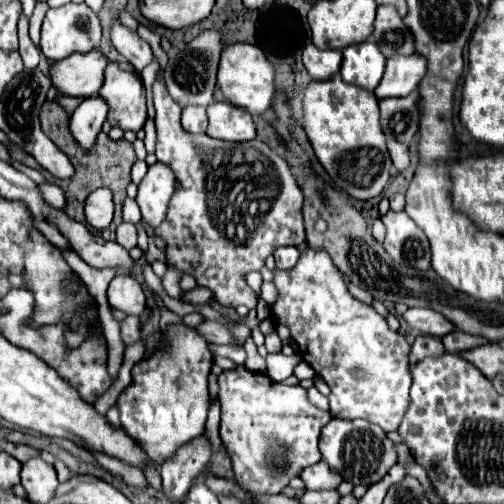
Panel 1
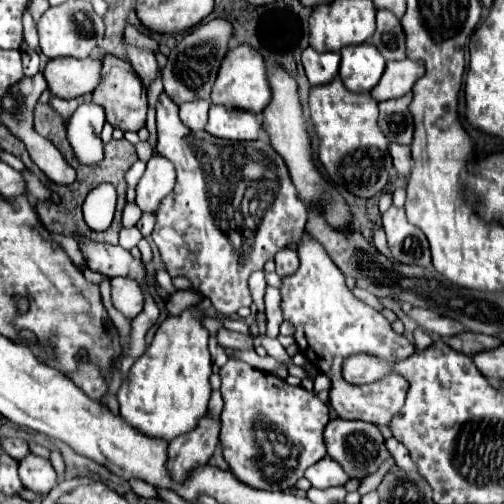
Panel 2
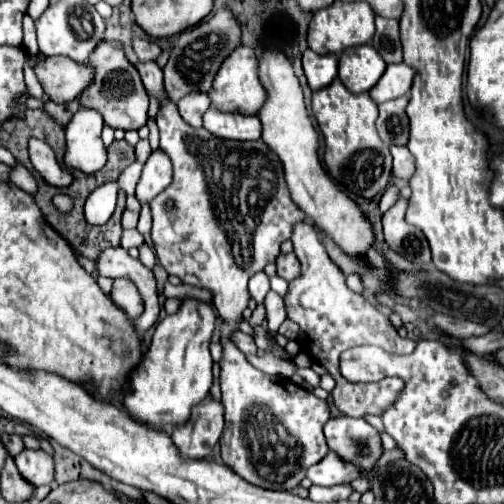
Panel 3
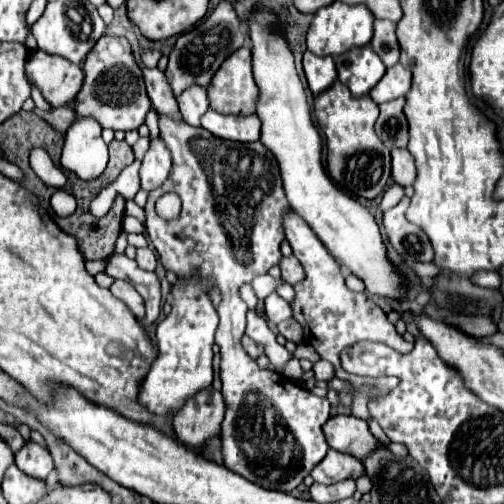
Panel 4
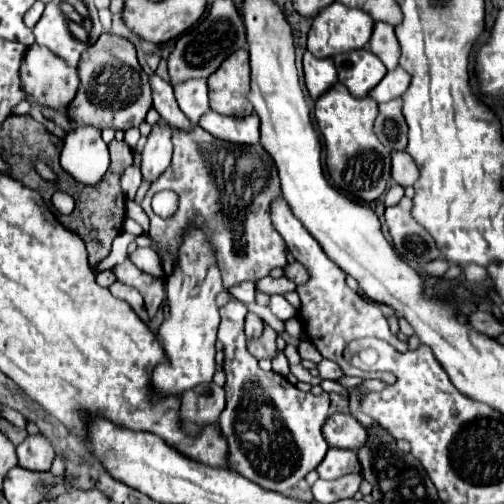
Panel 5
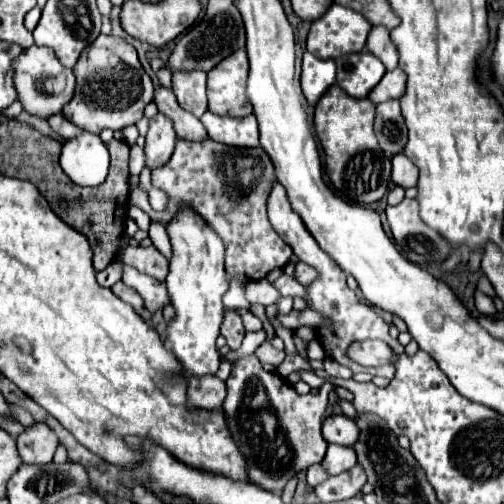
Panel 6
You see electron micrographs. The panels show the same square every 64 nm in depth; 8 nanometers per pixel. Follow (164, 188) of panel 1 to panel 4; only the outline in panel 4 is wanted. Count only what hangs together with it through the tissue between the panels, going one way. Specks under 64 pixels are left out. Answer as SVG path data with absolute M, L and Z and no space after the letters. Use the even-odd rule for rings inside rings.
M160 136L150 140L150 148L144 154L142 168L140 168L142 188L146 192L150 192L150 190L162 186L170 174L170 166L172 166L170 164L170 152L168 152L164 140L160 140Z

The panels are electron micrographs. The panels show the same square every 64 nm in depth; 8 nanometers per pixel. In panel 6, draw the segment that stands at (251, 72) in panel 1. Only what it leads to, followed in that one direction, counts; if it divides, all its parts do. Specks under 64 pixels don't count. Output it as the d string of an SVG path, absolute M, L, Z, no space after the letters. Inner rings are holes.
M236 50L228 60L222 60L208 72L208 110L232 118L252 114L252 104L246 96L248 56L246 50Z

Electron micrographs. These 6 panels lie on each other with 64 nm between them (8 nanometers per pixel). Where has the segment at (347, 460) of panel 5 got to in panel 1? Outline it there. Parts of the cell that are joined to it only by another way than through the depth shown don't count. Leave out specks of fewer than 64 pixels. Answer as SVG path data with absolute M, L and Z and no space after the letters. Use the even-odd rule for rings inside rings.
M320 460L314 466L308 466L302 470L300 478L306 482L308 490L330 490L330 488L338 488L340 482L344 480L342 476L336 476L336 472L332 472L332 468L328 468L328 464L324 464L324 460Z

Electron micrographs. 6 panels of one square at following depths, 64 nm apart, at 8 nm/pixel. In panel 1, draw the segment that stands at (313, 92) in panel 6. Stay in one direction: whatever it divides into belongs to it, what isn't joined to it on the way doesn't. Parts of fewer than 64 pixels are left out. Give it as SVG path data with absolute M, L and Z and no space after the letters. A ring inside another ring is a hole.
M308 44L302 52L302 62L312 80L328 80L334 76L342 64L340 50L318 50L314 44Z

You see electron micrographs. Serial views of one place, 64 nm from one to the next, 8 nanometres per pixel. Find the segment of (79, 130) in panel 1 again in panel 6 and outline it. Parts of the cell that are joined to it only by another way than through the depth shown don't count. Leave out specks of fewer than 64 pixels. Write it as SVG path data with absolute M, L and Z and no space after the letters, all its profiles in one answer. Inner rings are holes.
M82 132L62 146L60 166L78 186L100 186L108 176L108 148L100 136Z

